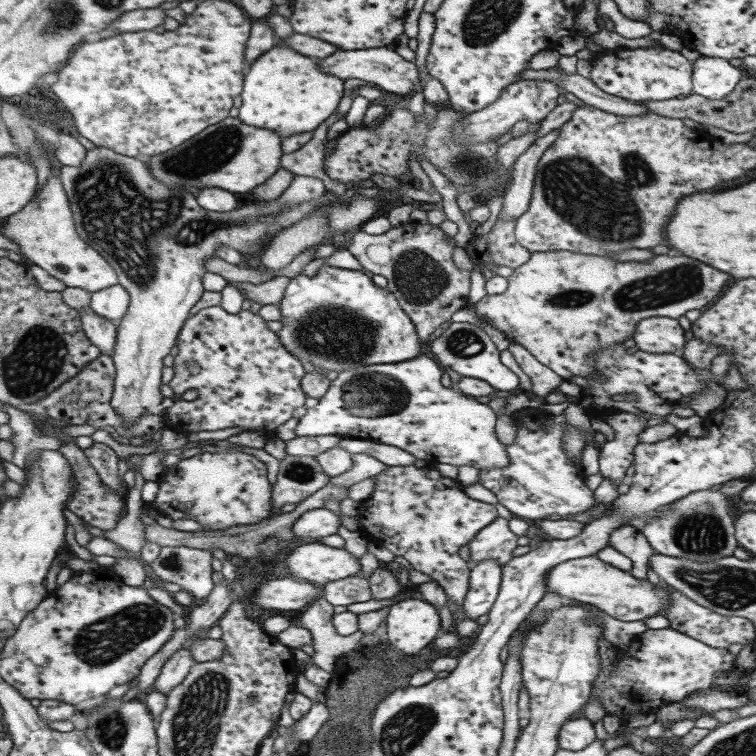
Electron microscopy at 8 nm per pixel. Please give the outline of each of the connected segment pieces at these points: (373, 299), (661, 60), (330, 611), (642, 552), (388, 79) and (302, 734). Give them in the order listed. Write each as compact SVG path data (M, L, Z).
M322 265L314 276L292 278L284 291L278 307L284 327L278 332L282 345L301 362L310 362L314 367L335 370L374 364L393 364L413 360L422 355L422 343L415 325L400 308L397 298L387 289L372 282L370 274L361 270L346 270Z
M657 46L647 50L598 52L592 58L590 80L612 96L636 102L670 100L693 92L693 64L680 52Z
M319 596L313 604L308 605L302 616L299 616L299 626L309 630L312 635L315 653L310 656L310 661L330 674L336 668L338 657L361 647L360 639L362 635L366 635L366 632L358 632L355 636L343 637L334 628L334 615L334 605L330 604L324 596Z
M624 524L612 531L609 538L608 546L612 546L632 560L632 575L638 579L653 579L648 569L648 559L655 551L641 532L640 527Z
M394 47L367 48L363 51L349 51L338 49L330 56L316 59L322 72L328 72L340 80L358 78L368 84L374 84L378 88L387 91L395 97L400 95L414 94L416 89L422 87L418 65L406 61L395 50Z
M318 701L312 702L310 710L300 719L292 728L280 727L278 735L283 736L285 739L288 737L298 737L300 744L314 738L315 734L322 728L322 725L328 720L328 707L325 703Z

